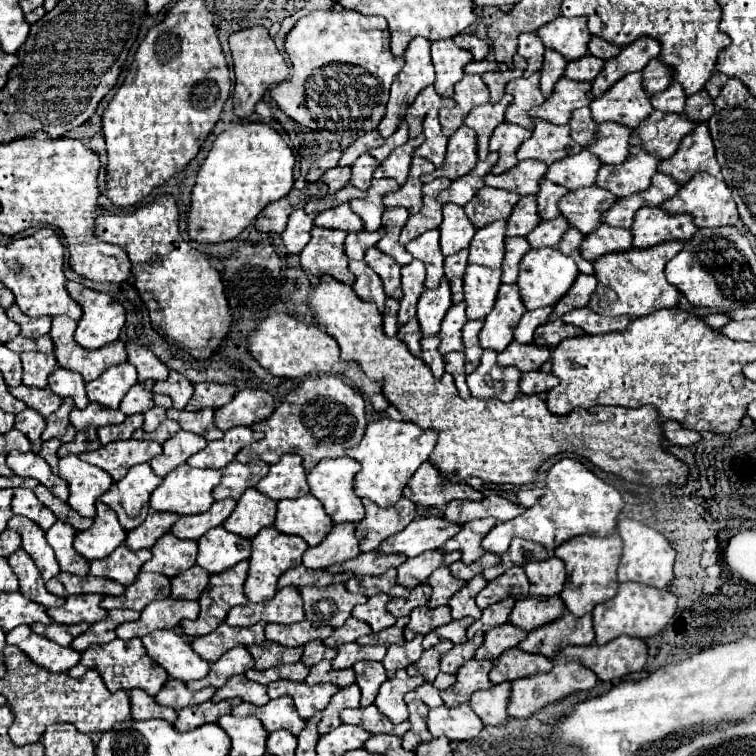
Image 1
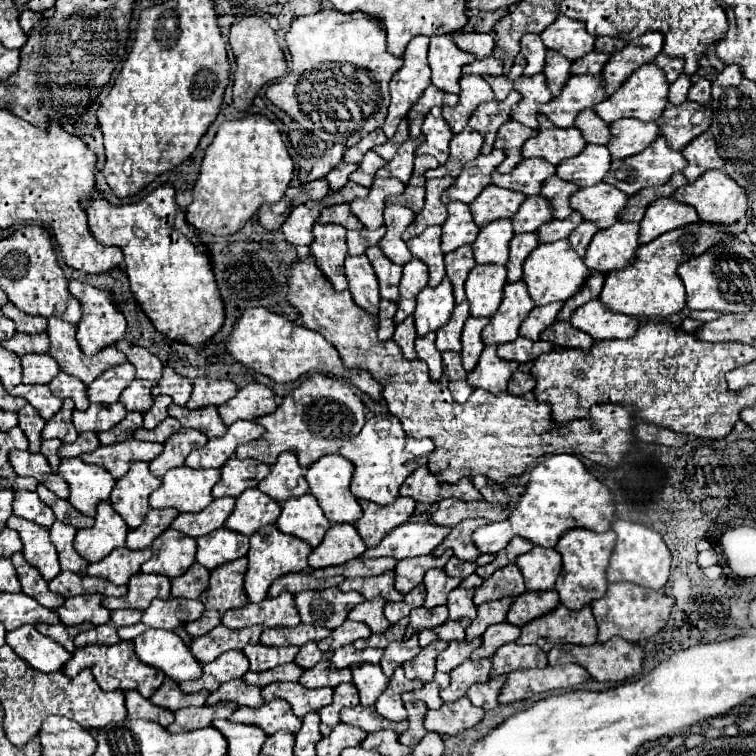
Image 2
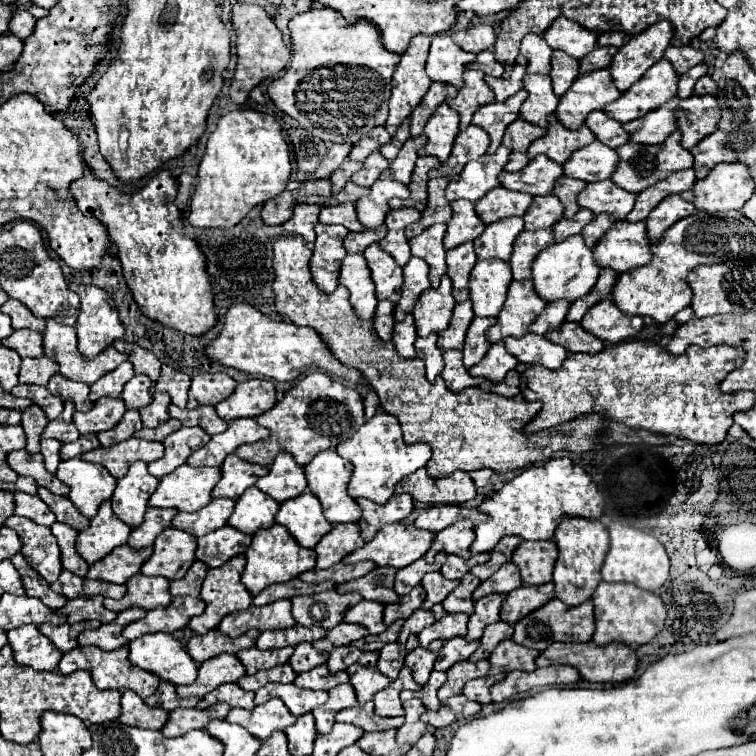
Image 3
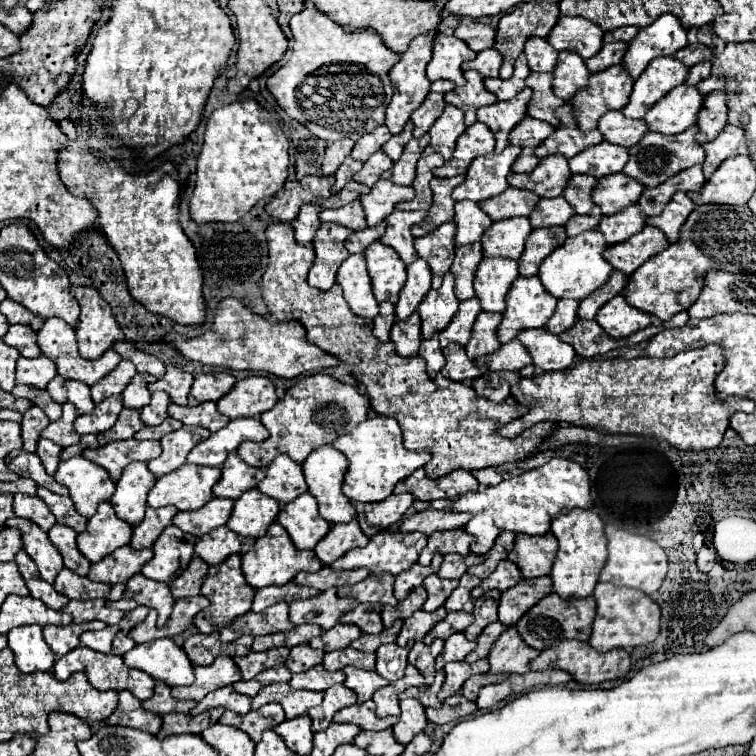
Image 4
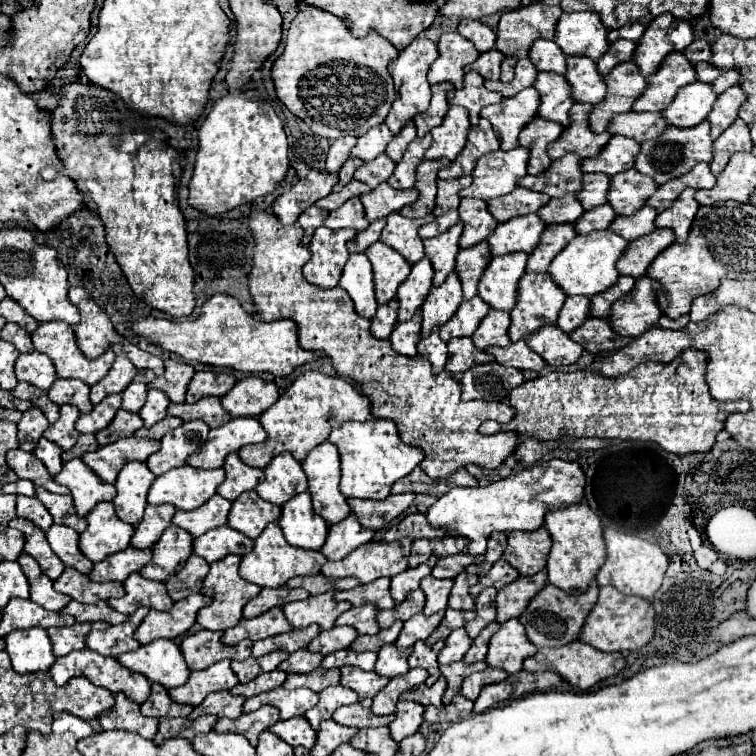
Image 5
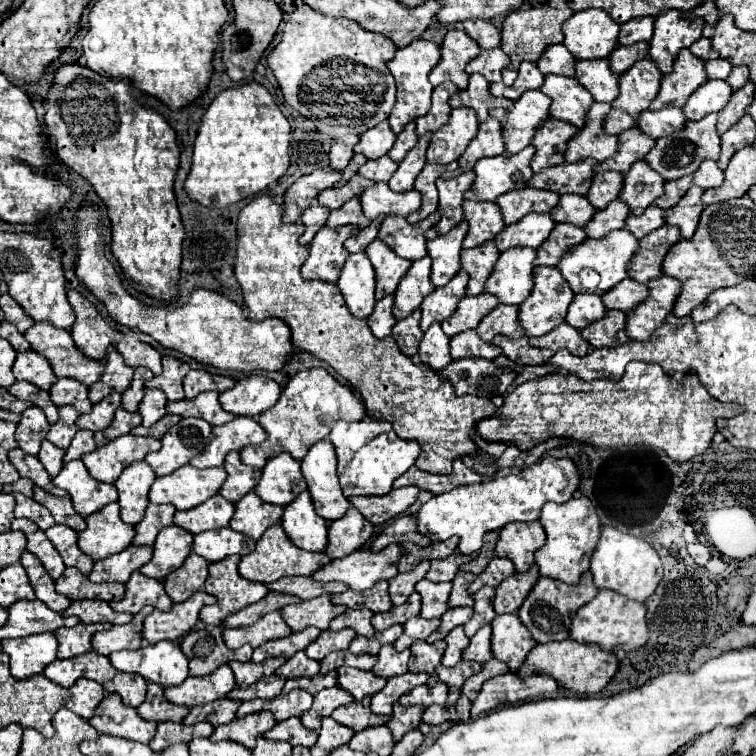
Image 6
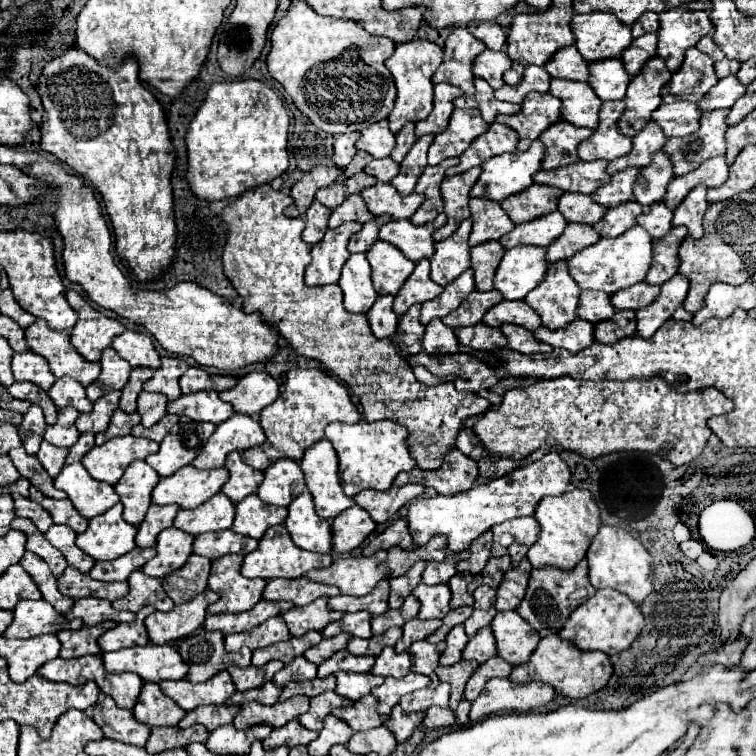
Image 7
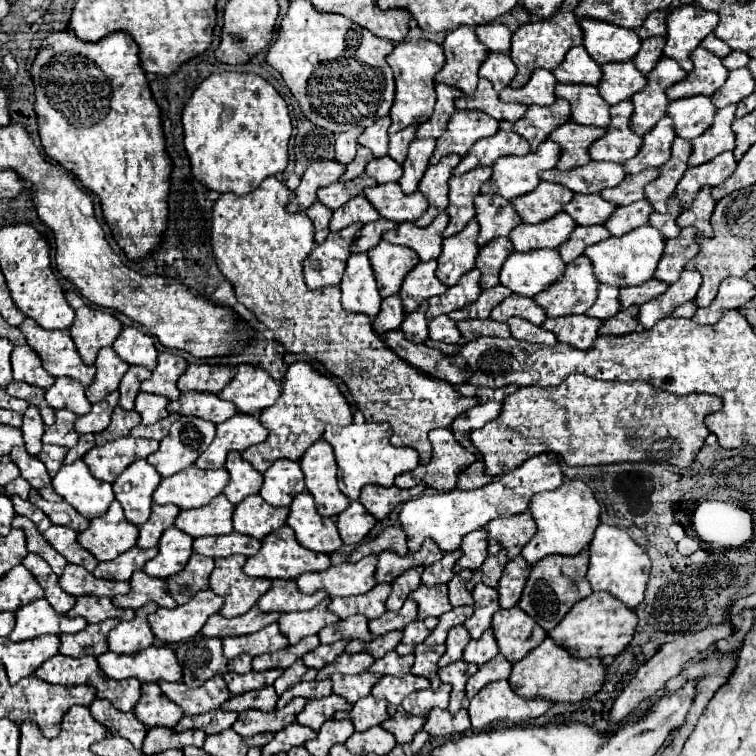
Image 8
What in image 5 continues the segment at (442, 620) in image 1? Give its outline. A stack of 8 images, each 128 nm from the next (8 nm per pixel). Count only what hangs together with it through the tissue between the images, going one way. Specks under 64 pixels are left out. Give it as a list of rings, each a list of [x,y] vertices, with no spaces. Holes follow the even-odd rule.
[[[422,612],[414,614],[410,620],[404,622],[404,628],[396,640],[396,648],[406,650],[414,646],[414,642],[426,640],[434,632],[434,628],[442,622],[442,618],[444,618],[444,612],[436,612],[432,616],[424,616]]]

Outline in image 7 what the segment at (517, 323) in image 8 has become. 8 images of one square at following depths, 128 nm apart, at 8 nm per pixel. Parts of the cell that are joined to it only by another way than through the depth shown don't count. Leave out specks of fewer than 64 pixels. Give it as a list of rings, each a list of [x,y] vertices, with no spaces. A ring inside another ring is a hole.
[[[506,324],[500,328],[502,334],[508,338],[508,350],[520,352],[520,354],[536,354],[536,352],[552,352],[552,346],[540,344],[532,332],[526,328],[516,328],[514,324]]]

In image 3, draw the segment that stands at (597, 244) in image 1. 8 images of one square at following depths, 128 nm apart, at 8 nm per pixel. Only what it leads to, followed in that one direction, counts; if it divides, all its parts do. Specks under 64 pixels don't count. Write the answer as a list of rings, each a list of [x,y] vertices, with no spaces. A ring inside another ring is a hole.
[[[616,222],[606,236],[602,236],[600,244],[592,248],[594,262],[604,268],[612,268],[614,272],[622,274],[634,268],[640,268],[652,260],[650,240],[646,236],[644,222]]]

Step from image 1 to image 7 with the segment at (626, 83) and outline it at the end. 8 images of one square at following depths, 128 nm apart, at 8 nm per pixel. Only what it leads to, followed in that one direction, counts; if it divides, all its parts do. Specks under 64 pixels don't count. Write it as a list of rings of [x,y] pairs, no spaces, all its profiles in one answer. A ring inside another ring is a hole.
[[[688,48],[682,66],[676,74],[672,74],[670,82],[662,88],[662,96],[676,96],[682,100],[696,102],[716,82],[718,76],[714,72],[714,60],[710,56],[704,56],[696,48]]]

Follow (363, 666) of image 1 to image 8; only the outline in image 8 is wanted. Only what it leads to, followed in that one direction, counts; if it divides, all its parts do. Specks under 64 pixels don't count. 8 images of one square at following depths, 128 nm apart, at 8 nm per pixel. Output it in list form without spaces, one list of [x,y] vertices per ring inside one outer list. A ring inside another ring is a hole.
[[[364,672],[364,674],[356,674],[356,676],[344,676],[344,674],[332,674],[330,676],[334,682],[334,692],[342,698],[346,698],[350,704],[354,704],[356,700],[364,698],[370,694],[372,686],[382,678],[380,674],[372,674],[372,672]]]

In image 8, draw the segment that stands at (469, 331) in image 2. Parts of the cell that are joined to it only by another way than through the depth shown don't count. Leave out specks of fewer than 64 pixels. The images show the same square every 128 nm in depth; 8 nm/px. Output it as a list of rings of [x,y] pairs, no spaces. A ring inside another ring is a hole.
[[[516,294],[506,298],[502,304],[498,304],[490,312],[490,320],[494,320],[494,322],[506,322],[512,316],[520,316],[532,324],[542,324],[546,320],[544,310],[532,298],[524,298],[524,296],[516,296]]]

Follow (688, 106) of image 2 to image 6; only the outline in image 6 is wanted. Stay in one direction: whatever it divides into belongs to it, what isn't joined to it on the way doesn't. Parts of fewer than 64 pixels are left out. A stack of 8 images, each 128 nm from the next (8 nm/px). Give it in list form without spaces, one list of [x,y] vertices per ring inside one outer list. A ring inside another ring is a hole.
[[[752,82],[744,84],[740,90],[734,90],[730,102],[718,112],[718,124],[716,124],[718,134],[726,132],[732,124],[736,124],[746,114],[746,108],[750,106],[752,100],[754,100],[754,84]]]

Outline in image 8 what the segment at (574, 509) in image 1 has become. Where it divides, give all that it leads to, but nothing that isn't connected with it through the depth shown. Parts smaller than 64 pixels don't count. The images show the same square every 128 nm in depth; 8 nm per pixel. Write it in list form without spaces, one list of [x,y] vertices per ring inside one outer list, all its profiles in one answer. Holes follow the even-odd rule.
[[[538,454],[528,458],[516,470],[502,474],[500,480],[494,480],[476,490],[450,490],[450,492],[436,492],[430,496],[420,496],[402,506],[400,524],[408,536],[410,552],[416,552],[424,538],[436,540],[436,544],[444,552],[452,552],[460,548],[460,542],[466,534],[484,528],[490,520],[502,516],[514,516],[528,510],[530,498],[544,490],[556,490],[564,482],[564,472],[558,460],[548,454]]]

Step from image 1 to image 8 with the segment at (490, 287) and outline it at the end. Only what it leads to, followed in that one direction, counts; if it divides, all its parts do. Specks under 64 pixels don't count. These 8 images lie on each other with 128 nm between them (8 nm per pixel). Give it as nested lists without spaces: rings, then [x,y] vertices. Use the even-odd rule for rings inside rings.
[[[540,248],[530,252],[512,252],[502,270],[500,284],[518,296],[536,296],[564,272],[564,262],[558,250]]]

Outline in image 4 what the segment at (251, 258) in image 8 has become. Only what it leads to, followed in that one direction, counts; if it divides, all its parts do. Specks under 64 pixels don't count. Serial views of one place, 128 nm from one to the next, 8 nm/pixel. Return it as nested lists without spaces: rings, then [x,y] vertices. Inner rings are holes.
[[[270,224],[266,238],[270,248],[268,268],[260,286],[270,316],[278,322],[302,322],[312,344],[320,346],[324,352],[336,356],[352,368],[356,380],[368,390],[372,410],[398,420],[404,434],[404,446],[408,450],[428,450],[432,454],[432,464],[424,466],[428,478],[442,478],[458,468],[480,470],[504,462],[524,460],[558,428],[558,424],[542,422],[530,430],[524,430],[518,438],[502,438],[498,428],[524,416],[528,406],[524,408],[522,404],[490,402],[488,398],[476,396],[472,386],[452,384],[452,380],[446,380],[442,374],[438,380],[432,380],[426,374],[426,364],[420,360],[420,356],[398,356],[392,342],[380,342],[372,334],[372,320],[358,318],[350,312],[338,284],[328,292],[308,286],[306,262],[314,260],[314,250],[300,246],[294,240],[294,230],[290,224]]]

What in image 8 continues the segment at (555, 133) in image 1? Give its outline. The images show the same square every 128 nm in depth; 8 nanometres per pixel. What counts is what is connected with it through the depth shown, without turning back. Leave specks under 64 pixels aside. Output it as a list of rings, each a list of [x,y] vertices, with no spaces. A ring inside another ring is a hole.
[[[624,100],[610,106],[612,120],[606,128],[606,134],[592,142],[588,154],[592,160],[610,160],[624,164],[632,156],[638,154],[642,146],[642,138],[630,130],[630,116],[632,116],[632,102]]]

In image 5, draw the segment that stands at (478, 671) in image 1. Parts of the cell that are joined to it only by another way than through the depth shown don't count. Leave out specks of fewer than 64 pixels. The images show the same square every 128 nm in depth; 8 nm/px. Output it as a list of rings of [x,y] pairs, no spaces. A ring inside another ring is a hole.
[[[452,662],[448,666],[440,666],[440,672],[442,676],[448,680],[448,686],[444,690],[444,696],[442,696],[442,702],[444,704],[450,704],[450,700],[460,692],[460,686],[462,686],[462,680],[466,676],[470,676],[474,670],[482,670],[480,662],[478,664],[466,664],[466,662]]]

